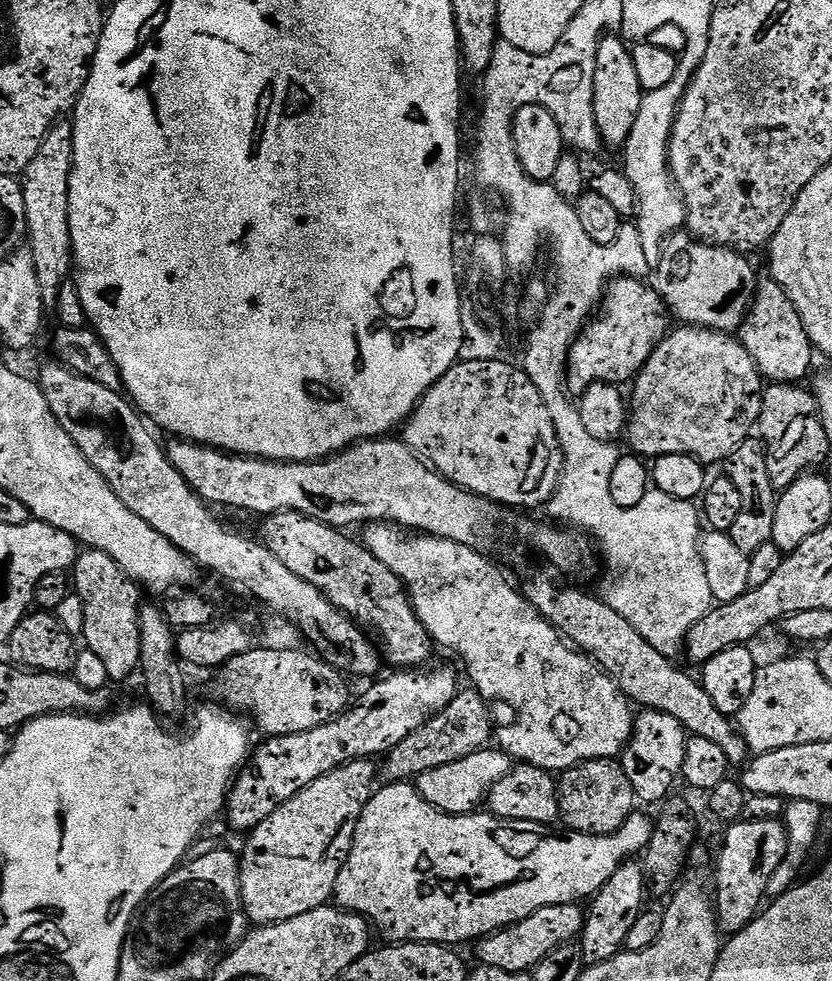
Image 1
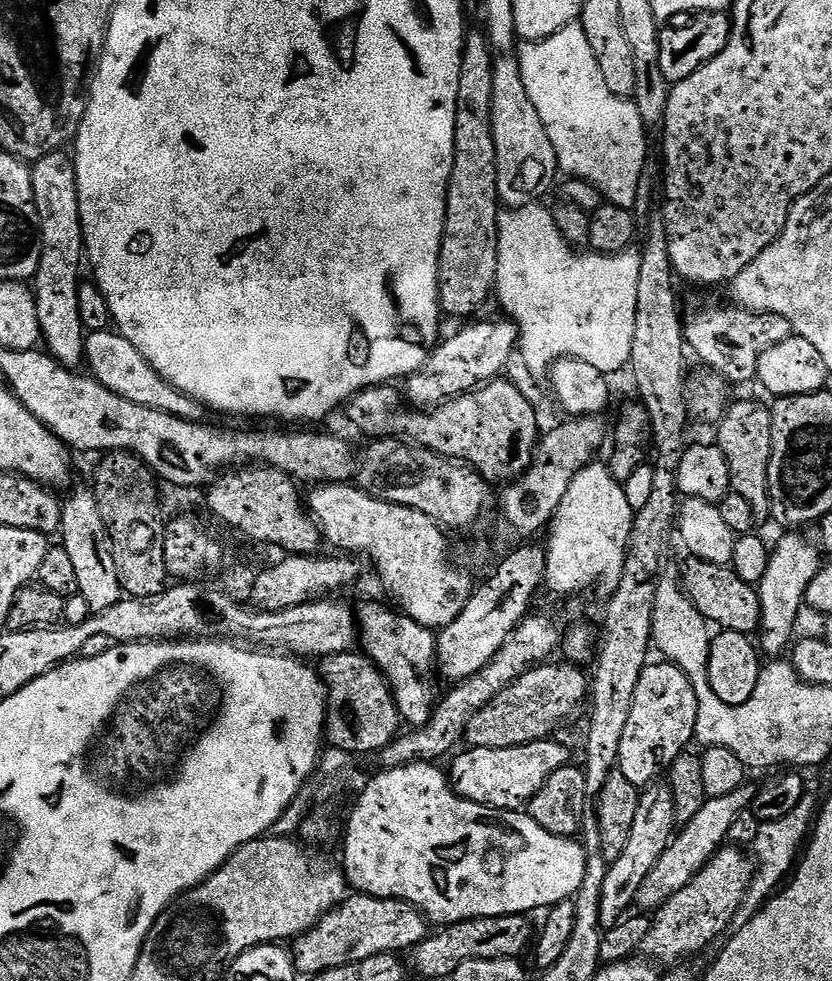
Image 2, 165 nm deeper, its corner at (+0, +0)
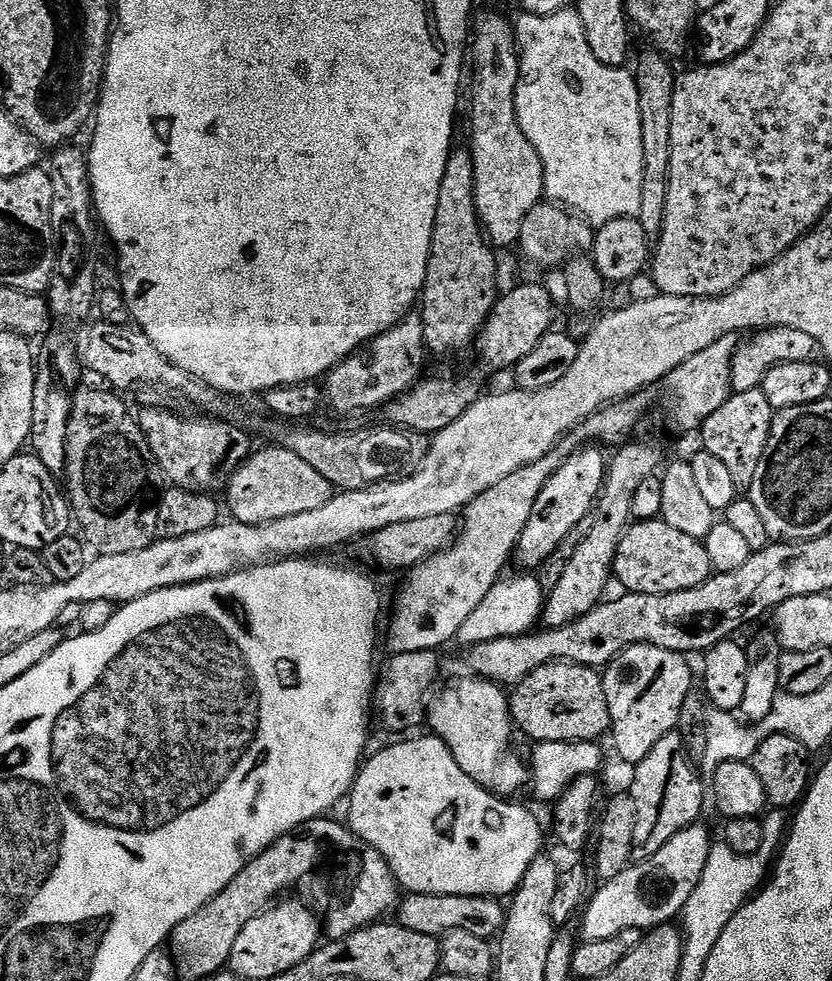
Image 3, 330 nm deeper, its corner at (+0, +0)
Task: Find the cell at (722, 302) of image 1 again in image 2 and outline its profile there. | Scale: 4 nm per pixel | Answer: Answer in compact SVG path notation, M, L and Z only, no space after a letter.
M739 306L732 308L700 308L683 317L684 339L687 347L700 360L705 360L707 367L728 381L729 385L753 383L756 380L758 358L770 346L778 346L778 342L786 342L786 338L794 335L790 322L782 318L782 314L769 312L749 312Z

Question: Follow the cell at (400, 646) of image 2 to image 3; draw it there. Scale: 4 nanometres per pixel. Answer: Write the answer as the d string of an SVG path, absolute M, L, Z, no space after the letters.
M471 678L472 680L456 680L448 684L444 689L431 697L426 713L426 724L431 735L436 736L446 744L450 754L454 754L454 762L462 766L462 774L466 774L474 782L478 782L481 788L491 792L493 796L501 798L516 798L520 791L527 789L530 784L530 764L512 749L512 705L507 691L499 684L493 684L491 680L483 678Z

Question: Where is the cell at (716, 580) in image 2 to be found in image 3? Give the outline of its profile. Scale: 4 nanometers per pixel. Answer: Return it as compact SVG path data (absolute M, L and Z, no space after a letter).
M663 518L635 521L624 531L612 571L615 583L620 583L624 592L638 594L674 594L678 590L694 590L714 575L710 554L706 554L704 543L690 538L690 534L682 534L682 530L674 530L674 526L670 526Z

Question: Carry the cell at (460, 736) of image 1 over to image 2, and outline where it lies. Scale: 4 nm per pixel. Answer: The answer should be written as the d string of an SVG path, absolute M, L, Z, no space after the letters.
M545 662L515 680L494 702L470 718L466 740L474 748L505 748L547 740L563 720L568 720L590 696L585 669L571 662Z

